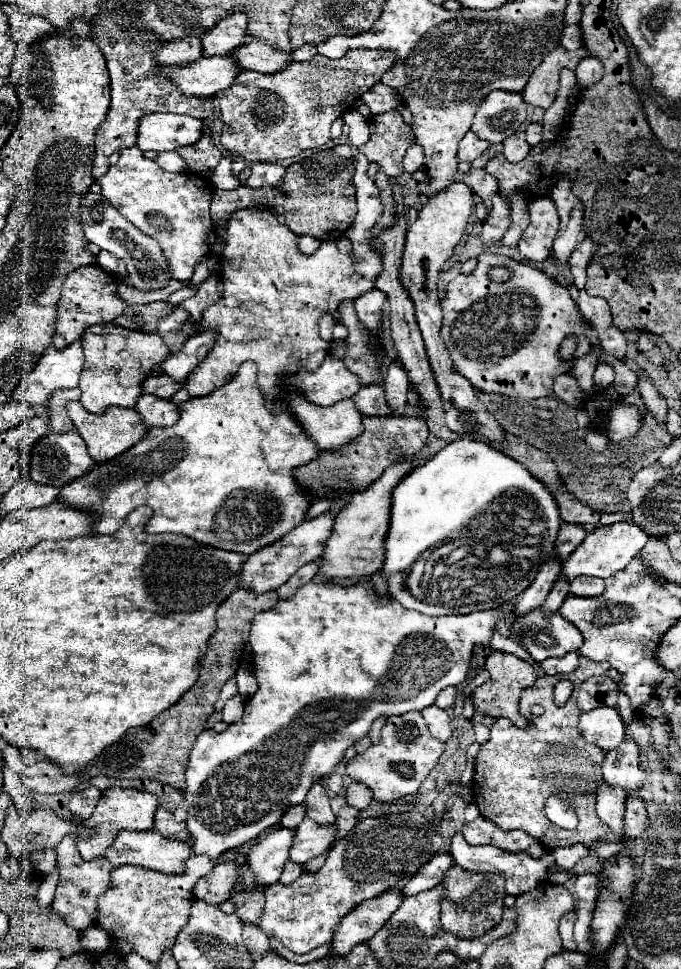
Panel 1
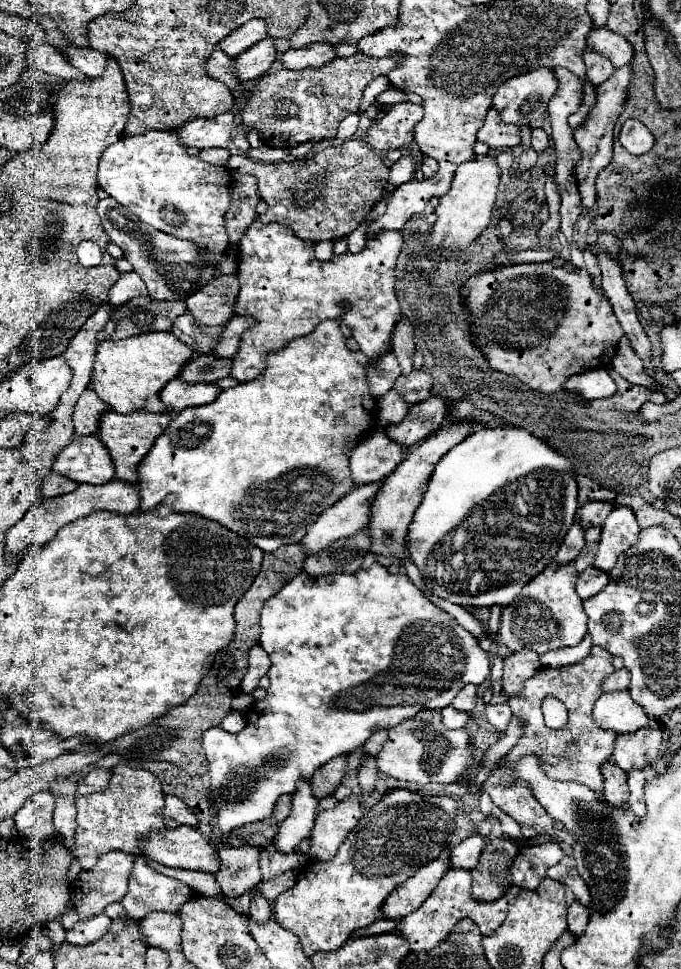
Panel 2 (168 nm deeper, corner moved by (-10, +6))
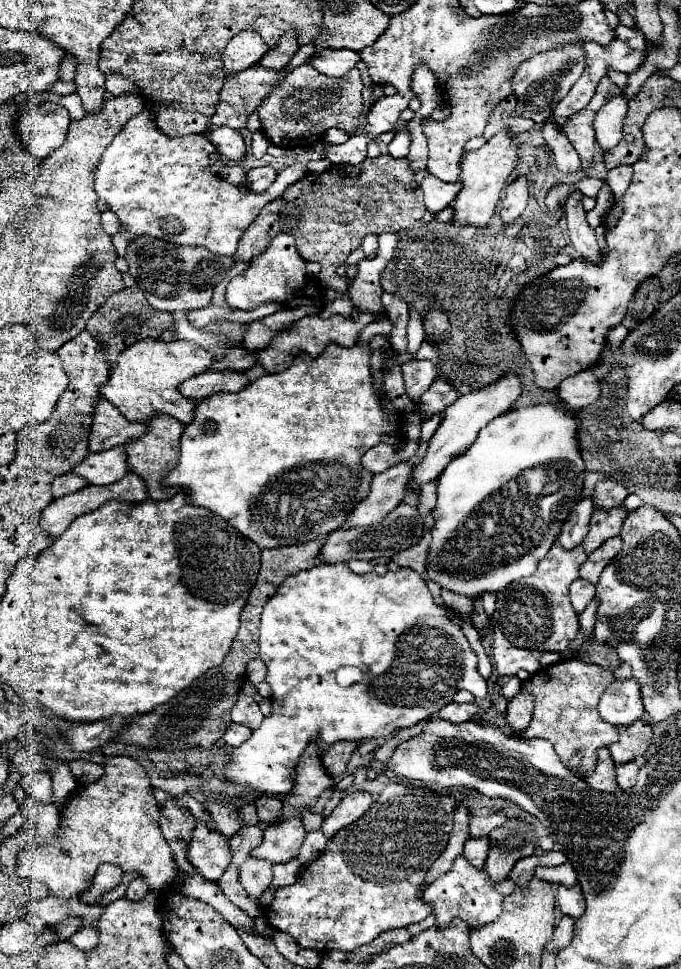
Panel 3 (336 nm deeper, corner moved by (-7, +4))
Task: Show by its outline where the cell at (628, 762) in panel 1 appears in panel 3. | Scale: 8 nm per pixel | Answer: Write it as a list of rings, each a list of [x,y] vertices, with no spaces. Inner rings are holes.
[[[643,719],[631,723],[629,727],[619,727],[619,741],[609,745],[613,761],[619,765],[643,755],[651,743],[651,735],[653,731]]]

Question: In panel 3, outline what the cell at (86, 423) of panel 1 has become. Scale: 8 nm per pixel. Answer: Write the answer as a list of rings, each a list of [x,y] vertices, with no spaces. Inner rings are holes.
[[[155,415],[149,423],[149,433],[145,433],[143,437],[131,441],[125,445],[125,451],[129,455],[129,469],[133,473],[139,473],[139,477],[147,483],[147,491],[149,491],[149,499],[155,499],[155,501],[165,501],[169,497],[173,497],[173,489],[167,489],[163,485],[163,479],[177,467],[179,463],[179,439],[181,439],[181,433],[185,429],[183,423],[175,421],[173,417],[167,417],[167,415]]]

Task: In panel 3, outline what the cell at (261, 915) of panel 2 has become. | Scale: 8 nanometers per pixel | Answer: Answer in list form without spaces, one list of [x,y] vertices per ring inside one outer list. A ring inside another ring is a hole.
[[[249,857],[239,869],[239,881],[251,899],[259,899],[273,881],[273,865],[265,859]]]

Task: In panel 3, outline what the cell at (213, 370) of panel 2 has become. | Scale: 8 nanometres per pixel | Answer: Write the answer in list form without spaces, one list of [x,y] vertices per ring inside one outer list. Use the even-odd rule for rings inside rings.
[[[233,347],[233,349],[227,353],[227,357],[221,359],[221,361],[215,361],[215,363],[211,365],[211,369],[213,369],[213,371],[223,371],[223,369],[247,371],[247,369],[251,369],[255,363],[257,363],[257,361],[255,361],[255,355],[253,355],[253,353],[245,351],[243,347]]]

